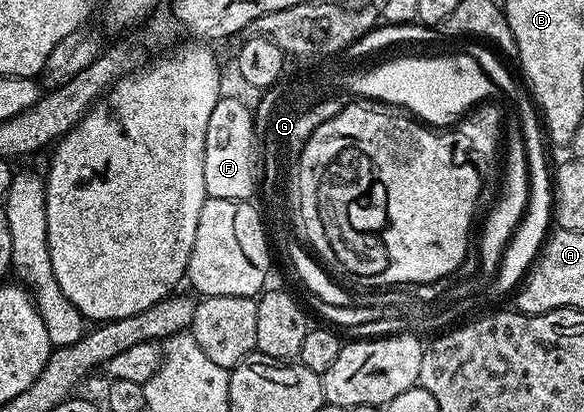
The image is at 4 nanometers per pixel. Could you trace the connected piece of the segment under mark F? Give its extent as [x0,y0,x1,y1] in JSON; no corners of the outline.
[203,98,255,202]

